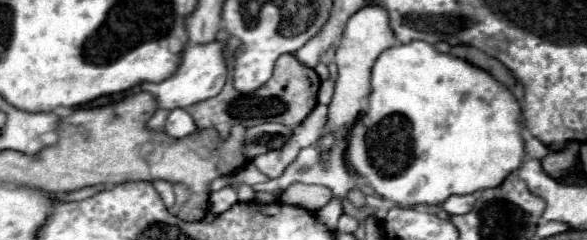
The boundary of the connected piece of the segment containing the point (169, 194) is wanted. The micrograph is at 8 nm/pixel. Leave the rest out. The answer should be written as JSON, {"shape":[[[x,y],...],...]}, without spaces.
{"shape":[[[153,181],[153,187],[157,189],[157,193],[163,197],[165,205],[171,207],[175,203],[175,195],[173,195],[173,185],[169,181]]]}

